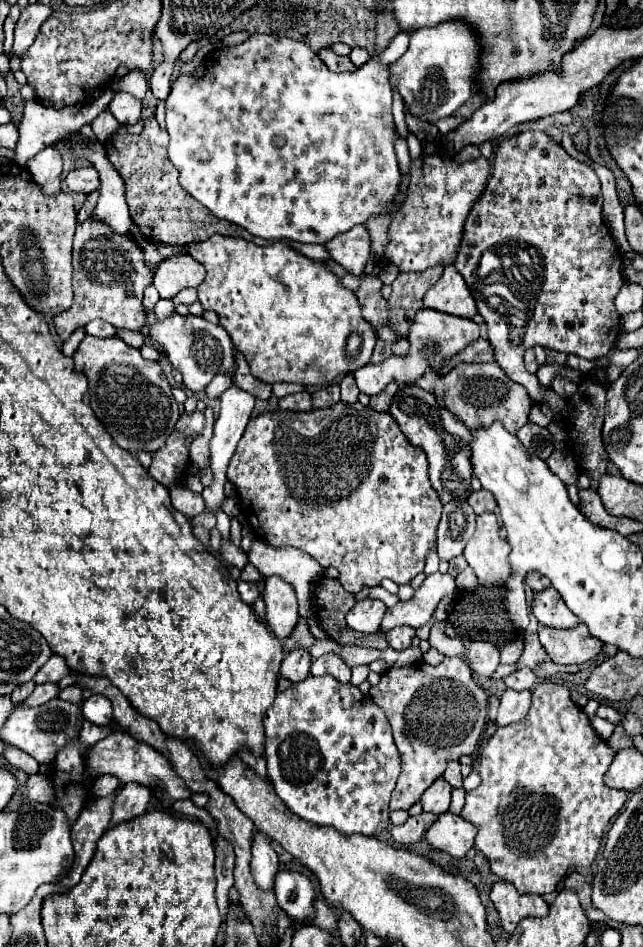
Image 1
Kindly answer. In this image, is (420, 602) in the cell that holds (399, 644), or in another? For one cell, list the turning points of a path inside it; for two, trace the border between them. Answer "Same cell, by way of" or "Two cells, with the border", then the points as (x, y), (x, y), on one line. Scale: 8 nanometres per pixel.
Two cells, with the border (385, 633), (389, 632), (390, 630), (393, 630), (394, 628), (397, 628), (398, 626), (403, 625), (411, 626), (412, 628), (416, 629)

